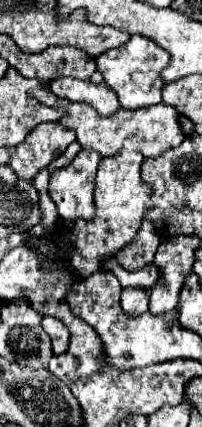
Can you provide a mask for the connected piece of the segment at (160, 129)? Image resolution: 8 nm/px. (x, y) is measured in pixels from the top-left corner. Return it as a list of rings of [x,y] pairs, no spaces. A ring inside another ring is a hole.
[[[35,89],[31,95],[49,107],[65,107],[67,115],[61,119],[61,123],[67,129],[73,129],[77,133],[77,141],[81,143],[83,149],[93,149],[93,151],[101,153],[103,157],[111,157],[119,149],[135,149],[135,151],[141,151],[145,157],[157,157],[165,149],[173,149],[173,147],[181,145],[181,141],[185,139],[185,135],[179,127],[177,109],[173,109],[171,105],[165,105],[165,103],[141,107],[135,111],[119,109],[117,113],[113,113],[109,117],[101,117],[91,105],[65,101],[57,95],[53,95],[49,89]]]

